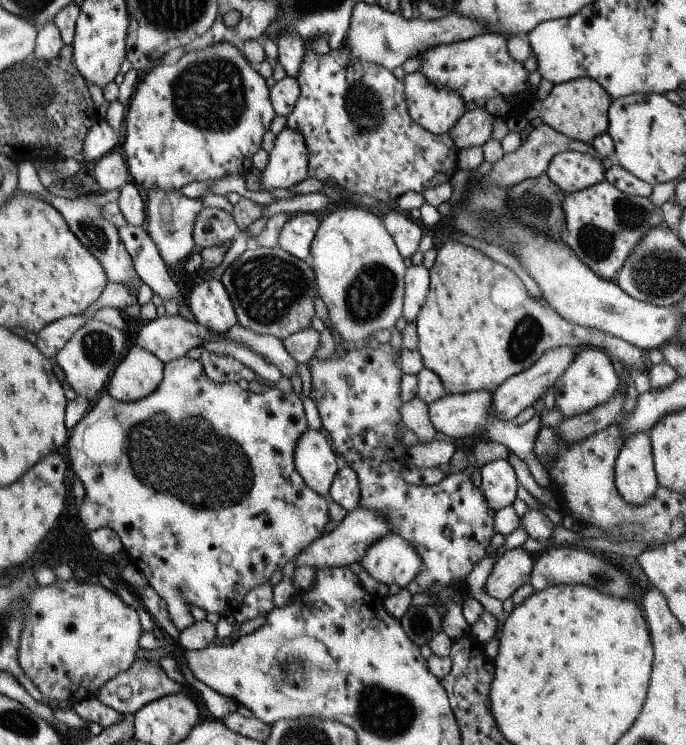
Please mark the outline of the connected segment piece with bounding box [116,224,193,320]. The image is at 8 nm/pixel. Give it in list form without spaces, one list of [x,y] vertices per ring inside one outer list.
[[[129,224],[117,226],[119,240],[131,258],[133,269],[141,283],[147,285],[153,294],[162,301],[175,300],[177,312],[185,320],[193,319],[191,312],[185,307],[186,300],[179,294],[176,284],[169,278],[165,265],[147,236],[145,227],[135,227]]]

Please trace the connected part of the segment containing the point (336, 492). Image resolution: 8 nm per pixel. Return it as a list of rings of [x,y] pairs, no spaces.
[[[345,464],[340,465],[331,482],[328,501],[337,503],[345,511],[350,512],[359,507],[359,492],[355,472]]]

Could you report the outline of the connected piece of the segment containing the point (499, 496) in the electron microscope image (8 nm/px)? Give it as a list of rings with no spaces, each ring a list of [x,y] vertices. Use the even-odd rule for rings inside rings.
[[[495,459],[479,469],[479,492],[483,494],[491,510],[499,510],[512,504],[516,499],[517,478],[508,461]]]

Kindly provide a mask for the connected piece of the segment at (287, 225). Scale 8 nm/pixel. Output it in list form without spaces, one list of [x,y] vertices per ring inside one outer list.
[[[312,213],[291,215],[282,225],[278,235],[278,247],[290,256],[305,260],[310,254],[310,243],[317,231],[319,220]]]

